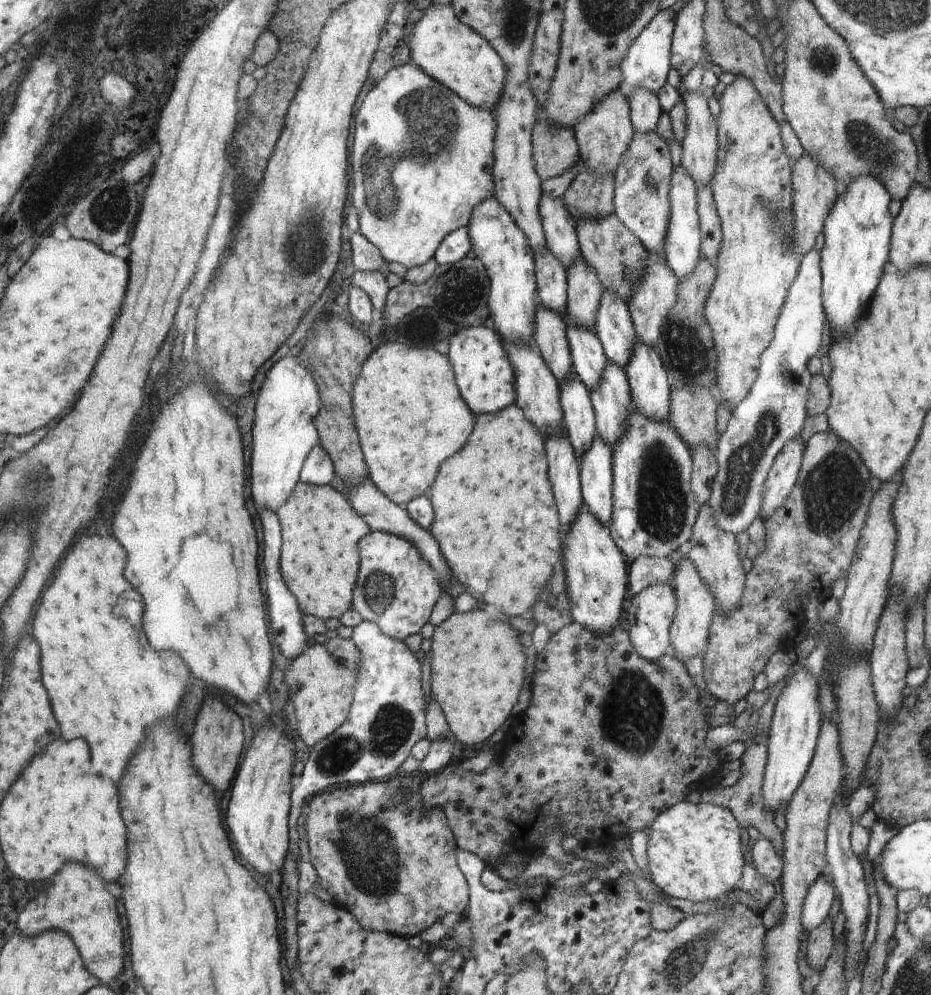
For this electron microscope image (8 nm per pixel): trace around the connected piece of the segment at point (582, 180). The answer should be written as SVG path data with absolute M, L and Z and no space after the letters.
M580 171L564 193L565 209L575 218L605 217L615 212L616 179L612 173Z

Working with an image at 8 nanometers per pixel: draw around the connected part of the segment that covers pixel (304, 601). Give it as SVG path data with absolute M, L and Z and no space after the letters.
M298 481L298 490L294 498L289 498L286 506L278 510L280 526L282 526L282 558L280 572L290 592L296 596L302 614L312 614L327 621L328 618L339 618L352 606L352 590L357 584L356 574L359 571L358 541L371 530L370 526L358 515L352 506L346 504L342 493L331 485L312 486Z

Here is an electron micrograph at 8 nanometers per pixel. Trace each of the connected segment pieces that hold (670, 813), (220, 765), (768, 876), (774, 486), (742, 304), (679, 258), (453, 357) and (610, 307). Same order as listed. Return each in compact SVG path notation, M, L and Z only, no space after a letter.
M702 800L697 804L678 801L664 808L652 822L647 842L651 881L664 894L690 902L716 900L730 892L745 868L738 823L728 809Z
M210 698L200 714L198 728L194 732L194 760L196 768L220 790L226 792L236 778L236 772L242 762L242 754L246 750L246 732L244 732L244 718L226 706L218 698Z
M760 837L760 839L751 843L748 856L766 882L773 884L781 877L783 860L772 842L766 837Z
M794 437L786 444L782 453L776 458L765 482L764 504L761 506L760 517L767 517L780 505L783 505L787 494L796 484L803 461L806 442Z
M736 77L719 100L721 111L716 117L720 150L711 191L721 220L722 242L717 254L716 280L705 306L705 317L714 334L717 356L716 386L721 400L734 410L752 392L760 373L761 358L773 342L778 317L781 316L789 290L796 281L802 256L792 253L795 238L795 212L792 210L790 158L784 152L780 126L774 120L760 93L750 80Z
M682 165L674 169L669 193L670 218L664 241L665 261L681 279L689 276L696 269L701 258L700 216L697 210L698 186L689 171Z
M489 323L462 328L460 334L452 336L448 357L453 365L456 386L475 416L482 413L494 415L515 404L518 384L514 366L506 352L503 338Z
M603 290L594 329L601 339L606 358L624 369L638 340L626 302Z

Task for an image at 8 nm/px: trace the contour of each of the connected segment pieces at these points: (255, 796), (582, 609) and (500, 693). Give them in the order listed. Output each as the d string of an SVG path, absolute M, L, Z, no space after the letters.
M282 721L282 726L284 726L284 732L278 732L278 730L274 730L274 728L264 728L264 730L260 730L260 732L256 732L256 736L254 736L254 740L252 740L252 746L250 746L250 750L246 752L246 762L242 762L242 770L240 770L240 774L238 774L238 782L236 782L236 786L234 786L234 796L232 796L232 806L230 806L230 832L234 834L234 838L236 838L236 842L238 842L238 848L240 848L240 852L246 856L246 862L250 862L258 872L264 872L266 875L271 875L272 873L281 872L282 865L285 864L285 858L288 856L286 852L288 852L288 810L290 810L290 778L292 778L292 762L294 762L294 754L292 754L292 746L294 746L294 742L290 740L290 736L286 734L285 724Z
M584 502L563 542L564 576L573 620L582 623L589 631L609 633L618 624L626 582L629 582L622 551L609 527L603 525Z
M476 608L463 613L454 610L449 618L436 623L431 641L431 694L446 716L449 730L454 733L456 742L476 746L488 740L508 720L524 686L526 660L520 638L514 628L510 628L510 624L500 619L490 620L483 608Z

